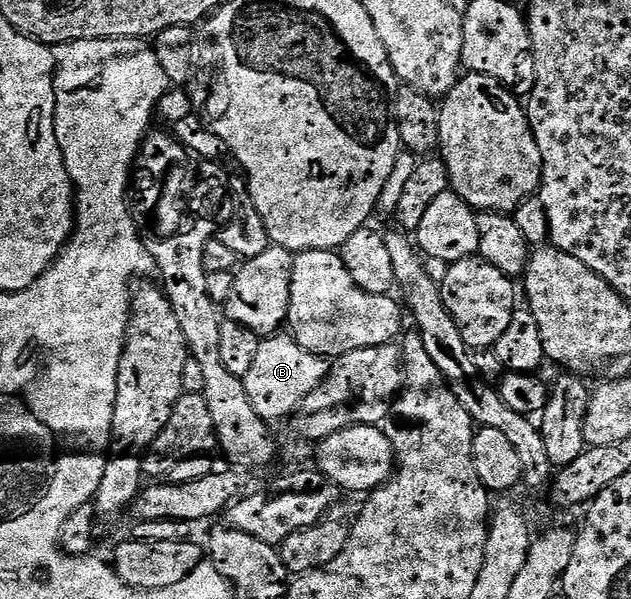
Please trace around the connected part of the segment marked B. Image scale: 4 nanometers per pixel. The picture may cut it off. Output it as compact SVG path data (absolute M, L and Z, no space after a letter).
M279 332L262 339L256 360L242 380L257 416L268 424L275 424L282 418L283 421L290 419L295 409L313 392L313 388L325 380L328 369L328 359L305 352L305 348L301 348L301 344L297 344L290 333Z

